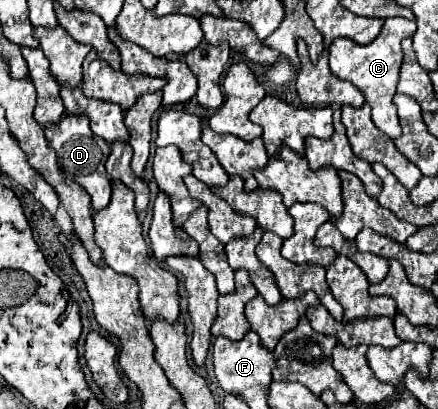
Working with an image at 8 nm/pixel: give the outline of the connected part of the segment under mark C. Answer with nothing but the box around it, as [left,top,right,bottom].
[329,17,415,139]

